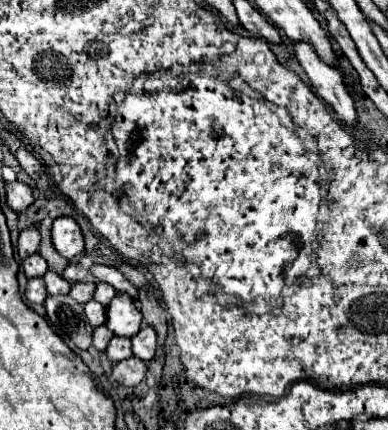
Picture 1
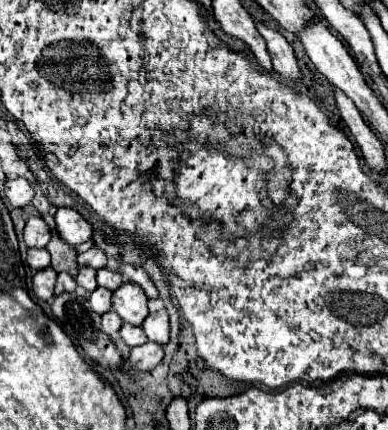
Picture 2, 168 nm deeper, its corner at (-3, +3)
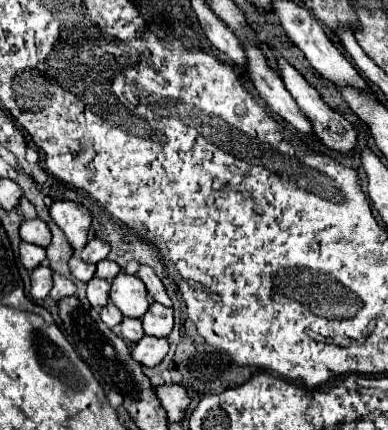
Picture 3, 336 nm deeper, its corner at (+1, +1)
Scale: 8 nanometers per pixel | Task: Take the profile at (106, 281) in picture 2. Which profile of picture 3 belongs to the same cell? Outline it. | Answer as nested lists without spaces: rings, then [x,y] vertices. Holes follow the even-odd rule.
[[[102,260],[100,264],[98,264],[98,270],[96,270],[96,276],[100,276],[100,278],[104,278],[104,280],[108,280],[108,282],[112,282],[112,278],[116,276],[120,272],[120,266],[116,264],[116,262],[112,262],[112,260]]]

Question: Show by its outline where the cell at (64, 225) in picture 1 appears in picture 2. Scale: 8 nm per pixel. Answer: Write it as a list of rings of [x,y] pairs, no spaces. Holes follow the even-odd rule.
[[[58,208],[54,214],[56,230],[64,242],[70,246],[80,246],[92,238],[92,226],[72,208]]]

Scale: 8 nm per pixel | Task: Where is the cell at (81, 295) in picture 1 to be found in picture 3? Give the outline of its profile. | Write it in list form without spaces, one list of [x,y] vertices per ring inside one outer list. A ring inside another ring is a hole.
[[[72,256],[70,258],[70,270],[72,270],[72,274],[74,274],[76,280],[88,282],[96,274],[96,264],[88,264],[88,262],[80,260],[78,256]]]

